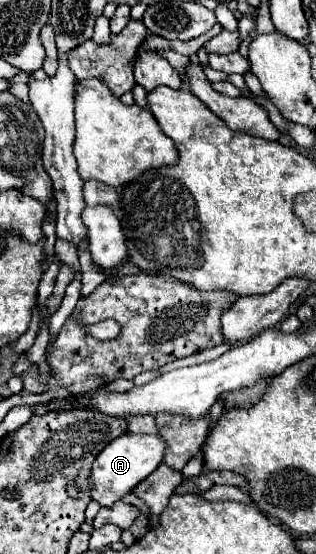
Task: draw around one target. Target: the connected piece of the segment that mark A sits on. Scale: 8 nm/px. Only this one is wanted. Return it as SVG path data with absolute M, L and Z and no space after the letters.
M123 433L117 439L113 439L93 461L91 467L91 477L93 477L93 487L91 487L91 497L99 501L99 505L107 507L117 503L125 493L131 493L131 489L143 481L147 475L151 475L163 461L165 457L167 443L159 435L137 435L137 433Z

